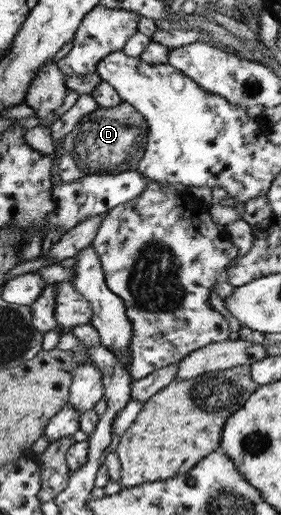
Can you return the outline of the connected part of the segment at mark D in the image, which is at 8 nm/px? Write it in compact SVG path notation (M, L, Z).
M124 101L115 108L97 107L71 131L62 148L75 159L77 166L87 174L104 175L109 172L135 170L142 159L148 135L145 117Z

